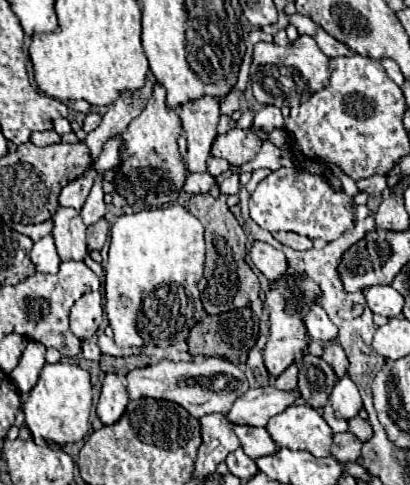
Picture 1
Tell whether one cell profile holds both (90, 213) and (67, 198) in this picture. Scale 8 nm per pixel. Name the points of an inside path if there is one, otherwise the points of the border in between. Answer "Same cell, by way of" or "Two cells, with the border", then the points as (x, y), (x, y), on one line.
Two cells, with the border (80, 212), (91, 192), (97, 171)

